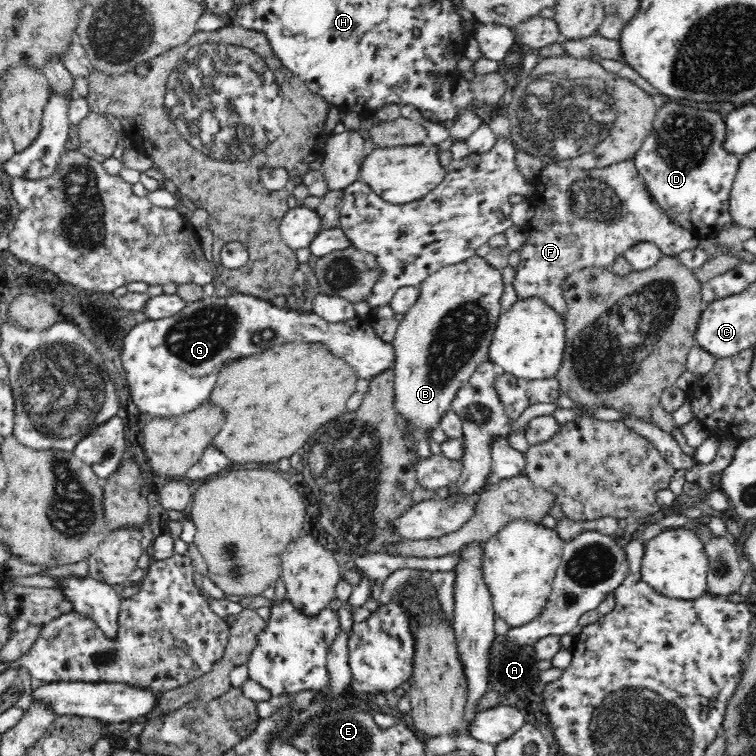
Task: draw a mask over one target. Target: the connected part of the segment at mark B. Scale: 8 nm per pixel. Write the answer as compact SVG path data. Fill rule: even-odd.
M476 254L455 265L440 267L419 284L416 302L404 313L395 337L391 340L396 353L394 362L394 393L396 409L401 418L407 418L413 432L425 431L430 434L440 418L450 411L450 403L456 391L472 376L476 368L489 360L489 346L500 314L504 311L500 296L504 292L501 269L492 266L484 257Z

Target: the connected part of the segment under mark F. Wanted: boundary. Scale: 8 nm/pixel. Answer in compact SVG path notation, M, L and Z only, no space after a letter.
M631 158L608 165L604 169L568 169L558 165L556 161L545 161L534 185L532 195L528 199L533 208L533 218L526 225L526 242L519 250L520 261L512 284L518 298L538 296L554 307L562 318L565 318L566 303L561 286L565 278L575 270L584 267L610 269L618 256L639 242L653 242L664 255L677 258L682 252L694 250L699 246L699 239L672 222L650 199L644 181Z

